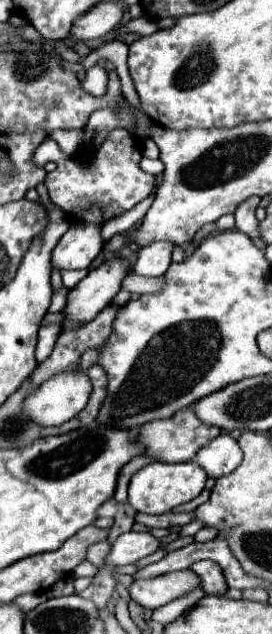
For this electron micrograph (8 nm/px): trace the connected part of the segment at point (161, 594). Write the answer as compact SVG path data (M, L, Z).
M183 570L183 572L161 574L147 580L133 580L129 586L129 594L131 600L135 600L139 606L155 610L187 594L197 586L199 586L199 576L195 576L195 572L191 570Z

